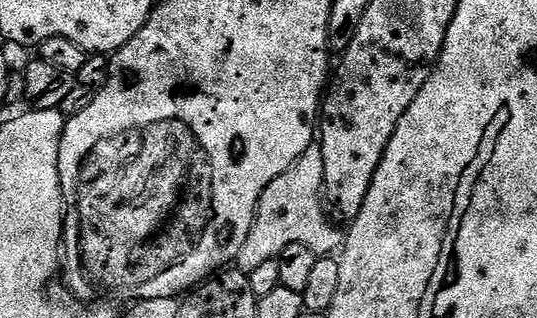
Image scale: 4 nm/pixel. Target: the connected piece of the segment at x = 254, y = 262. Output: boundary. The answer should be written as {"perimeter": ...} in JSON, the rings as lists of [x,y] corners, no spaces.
{"perimeter":[[[314,144],[263,192],[247,244],[241,249],[240,269],[248,272],[259,268],[259,264],[267,264],[267,260],[278,259],[286,248],[296,242],[311,248],[311,252],[319,256],[336,255],[344,247],[347,234],[325,215],[324,189],[323,152],[320,145]]]}

